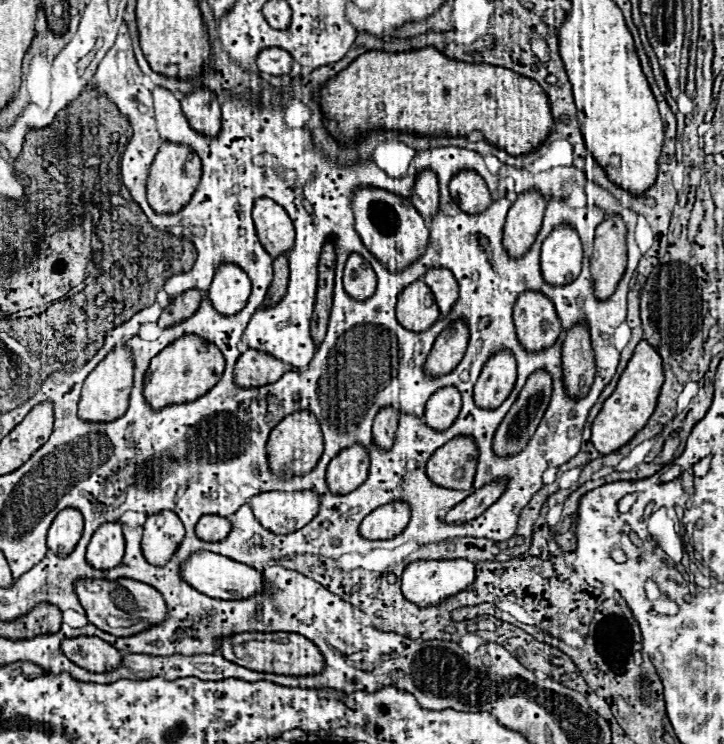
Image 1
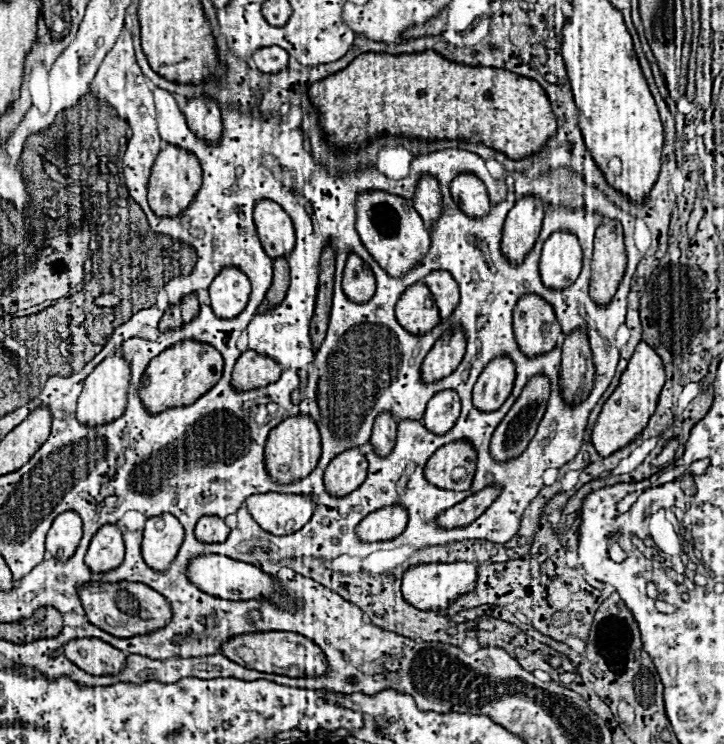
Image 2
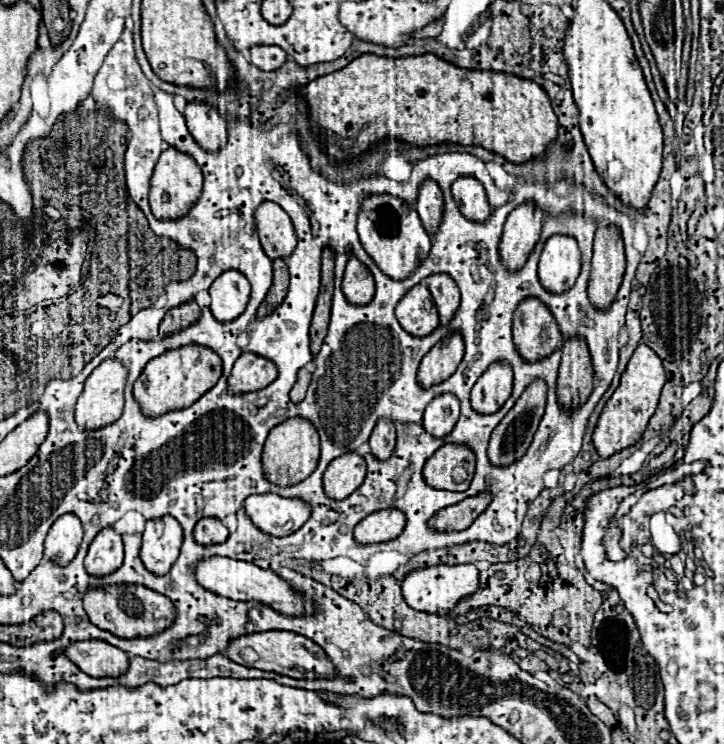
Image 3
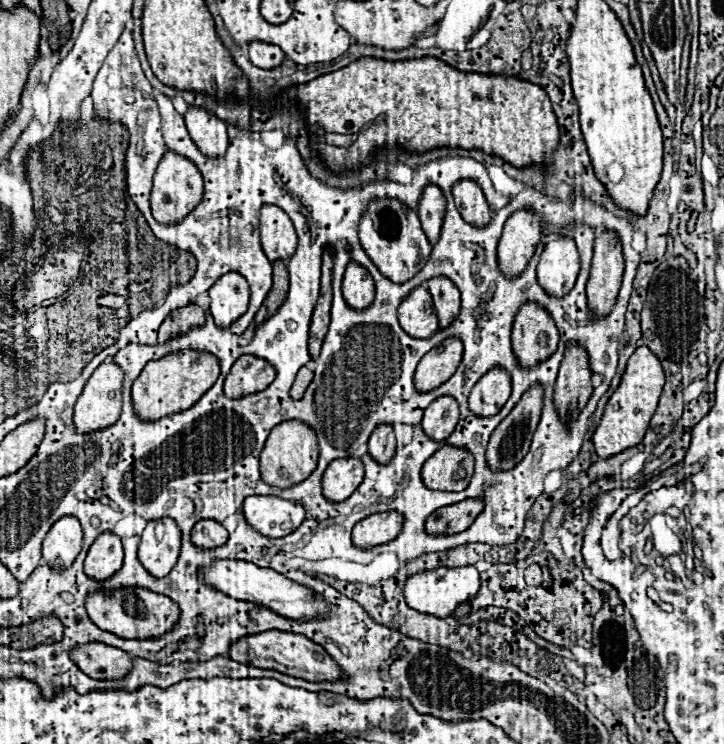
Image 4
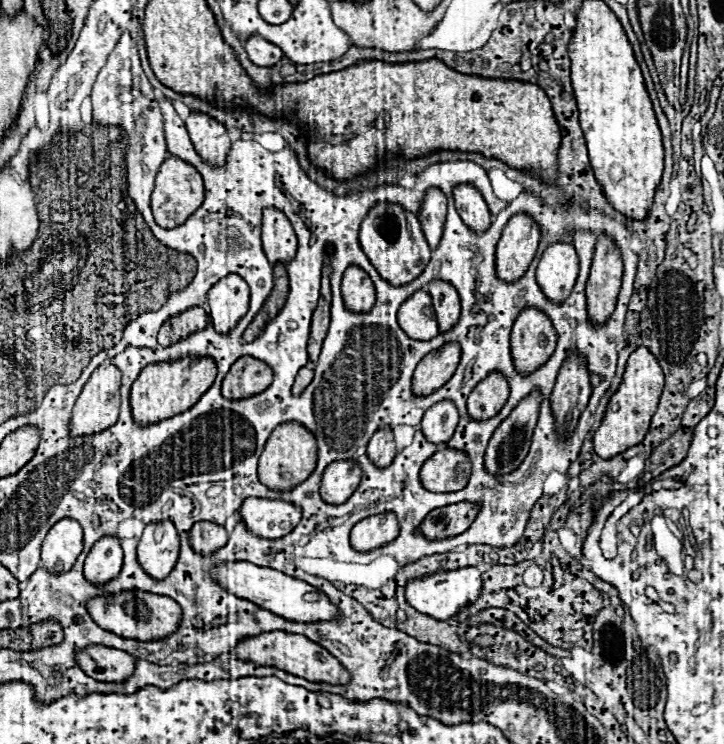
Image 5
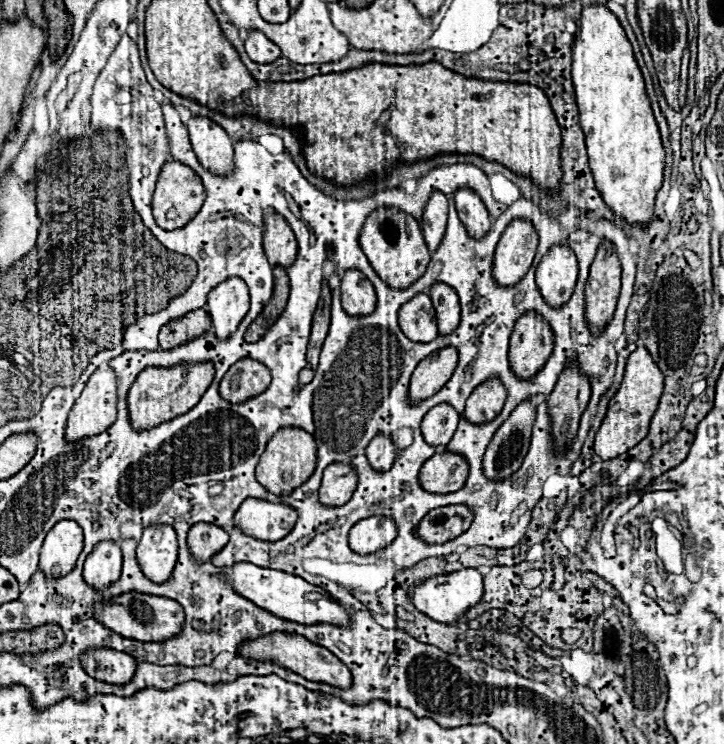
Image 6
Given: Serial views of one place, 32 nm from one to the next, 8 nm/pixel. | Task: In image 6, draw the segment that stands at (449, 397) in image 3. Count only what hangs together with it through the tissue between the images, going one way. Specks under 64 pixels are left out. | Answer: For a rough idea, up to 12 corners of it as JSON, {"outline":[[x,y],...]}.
{"outline":[[452,404],[430,408],[422,436],[432,446],[446,446],[458,426]]}

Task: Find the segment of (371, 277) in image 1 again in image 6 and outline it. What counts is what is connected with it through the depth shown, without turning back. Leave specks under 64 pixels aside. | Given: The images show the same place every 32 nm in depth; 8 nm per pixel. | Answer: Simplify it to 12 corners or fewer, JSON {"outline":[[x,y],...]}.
{"outline":[[356,268],[342,278],[342,308],[366,316],[376,306],[372,282]]}

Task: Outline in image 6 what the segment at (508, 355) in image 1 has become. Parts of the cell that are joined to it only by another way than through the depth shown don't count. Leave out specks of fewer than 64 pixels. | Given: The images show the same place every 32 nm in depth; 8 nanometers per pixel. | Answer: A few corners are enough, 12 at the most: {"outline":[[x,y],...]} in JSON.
{"outline":[[500,378],[474,388],[464,416],[482,424],[496,418],[506,402]]}

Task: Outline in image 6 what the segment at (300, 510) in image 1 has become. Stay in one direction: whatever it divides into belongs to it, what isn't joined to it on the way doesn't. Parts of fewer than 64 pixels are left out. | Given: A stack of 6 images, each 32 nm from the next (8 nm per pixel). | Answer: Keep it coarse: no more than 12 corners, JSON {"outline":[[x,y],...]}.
{"outline":[[246,498],[236,526],[276,542],[292,532],[298,512],[282,502]]}

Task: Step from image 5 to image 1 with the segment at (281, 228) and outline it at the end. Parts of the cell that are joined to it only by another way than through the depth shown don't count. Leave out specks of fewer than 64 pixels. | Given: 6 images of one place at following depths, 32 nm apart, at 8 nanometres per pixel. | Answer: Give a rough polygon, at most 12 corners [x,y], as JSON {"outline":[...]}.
{"outline":[[270,198],[254,202],[252,218],[270,256],[288,252],[294,226]]}

